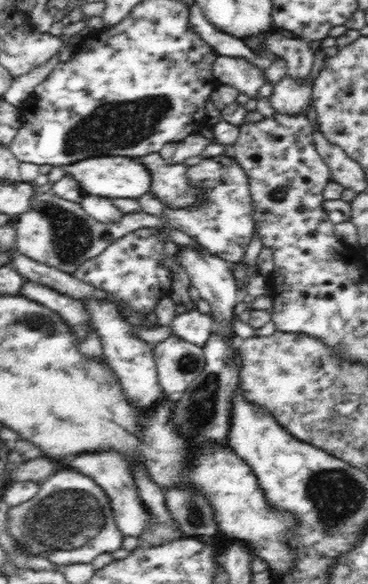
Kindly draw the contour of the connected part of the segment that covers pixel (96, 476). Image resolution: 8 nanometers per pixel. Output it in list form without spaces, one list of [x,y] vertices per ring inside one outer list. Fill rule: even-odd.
[[[100,453],[100,455],[78,455],[74,457],[74,467],[71,469],[80,472],[82,475],[91,477],[110,498],[110,505],[113,513],[114,522],[118,529],[128,536],[135,538],[140,537],[146,527],[150,525],[150,512],[148,508],[142,504],[140,496],[138,496],[138,486],[132,478],[129,464],[125,459],[116,453]]]

